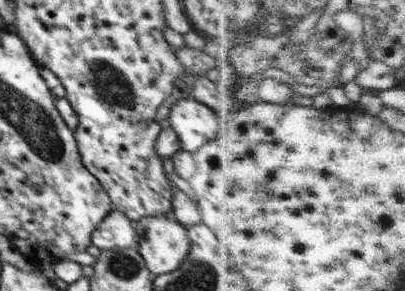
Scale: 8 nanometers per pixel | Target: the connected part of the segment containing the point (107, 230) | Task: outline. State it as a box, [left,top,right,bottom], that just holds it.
[92,209,138,248]

